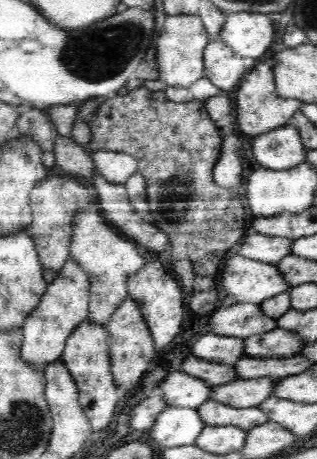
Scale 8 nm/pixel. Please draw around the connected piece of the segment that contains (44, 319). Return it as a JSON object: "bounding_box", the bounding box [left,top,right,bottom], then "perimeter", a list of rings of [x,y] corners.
{"bounding_box":[21,259,90,370],"perimeter":[[[69,259],[67,264],[62,266],[62,269],[58,271],[58,277],[48,284],[40,304],[32,310],[29,318],[26,318],[26,321],[22,324],[23,340],[21,344],[21,357],[32,369],[45,370],[46,366],[50,365],[50,362],[58,361],[61,358],[66,340],[68,340],[70,334],[74,332],[78,325],[85,322],[86,318],[89,318],[89,292],[90,281],[85,270],[78,263]]]}

